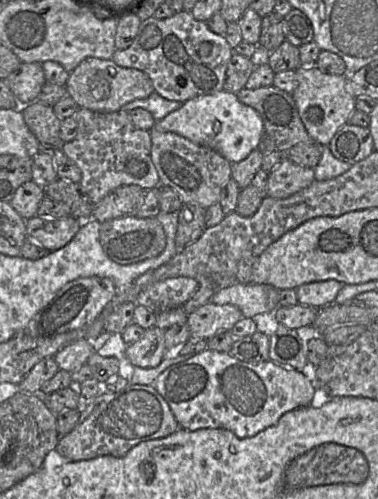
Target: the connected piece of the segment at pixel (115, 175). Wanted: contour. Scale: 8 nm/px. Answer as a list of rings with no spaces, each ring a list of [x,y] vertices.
[[[78,108],[73,115],[78,126],[77,136],[71,142],[64,143],[62,151],[80,169],[79,184],[93,205],[119,186],[137,185],[149,190],[160,185],[159,174],[151,159],[150,132],[137,128],[128,112],[100,113]]]

